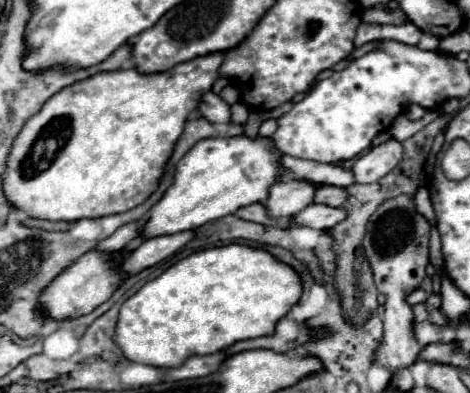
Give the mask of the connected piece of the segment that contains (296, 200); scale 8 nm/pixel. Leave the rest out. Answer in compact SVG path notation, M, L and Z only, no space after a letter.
M275 183L271 185L263 207L271 219L287 219L313 203L315 189L317 187L307 187L307 183Z

